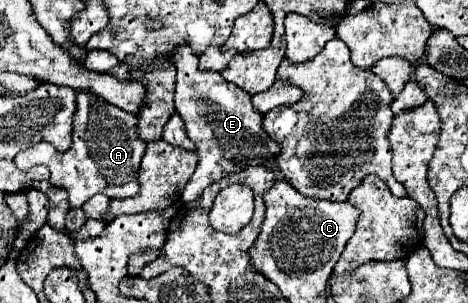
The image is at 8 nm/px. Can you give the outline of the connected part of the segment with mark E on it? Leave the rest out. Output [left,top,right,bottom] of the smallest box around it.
[172,44,280,202]

